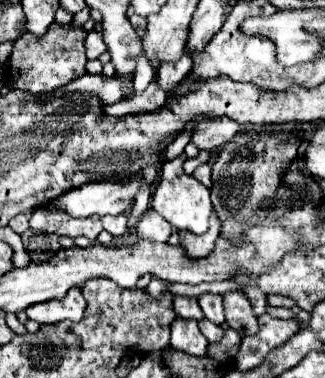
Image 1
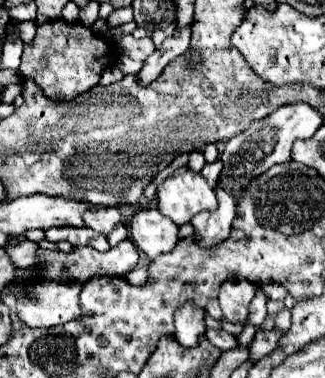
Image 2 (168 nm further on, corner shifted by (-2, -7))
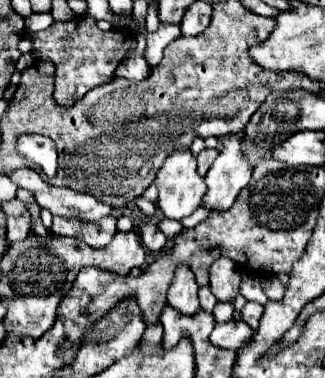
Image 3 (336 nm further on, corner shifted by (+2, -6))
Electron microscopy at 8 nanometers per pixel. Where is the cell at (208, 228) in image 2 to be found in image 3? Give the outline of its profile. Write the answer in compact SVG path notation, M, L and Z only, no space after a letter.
M242 132L230 134L224 140L224 148L220 150L218 158L214 160L214 164L210 166L208 174L206 174L206 184L208 184L208 194L204 196L204 206L210 210L226 210L234 204L238 192L242 188L246 188L246 184L250 182L252 176L252 166L246 162L246 154L242 150Z

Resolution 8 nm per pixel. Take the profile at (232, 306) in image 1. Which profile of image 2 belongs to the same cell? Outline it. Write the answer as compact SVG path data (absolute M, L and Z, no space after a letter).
M234 277L224 281L218 295L224 319L230 323L248 325L248 305L254 293L256 293L256 287L244 277Z

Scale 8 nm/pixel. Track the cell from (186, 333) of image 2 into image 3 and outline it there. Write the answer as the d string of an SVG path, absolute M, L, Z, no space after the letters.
M186 264L178 266L178 270L174 272L174 282L168 290L168 304L184 314L194 314L200 308L198 284L192 270Z

